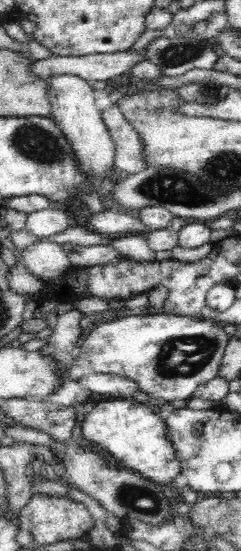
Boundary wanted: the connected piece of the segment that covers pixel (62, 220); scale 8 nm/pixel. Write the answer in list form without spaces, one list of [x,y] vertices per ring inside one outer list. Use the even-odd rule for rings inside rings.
[[[59,206],[27,214],[25,229],[37,237],[49,237],[69,228],[69,216]]]

